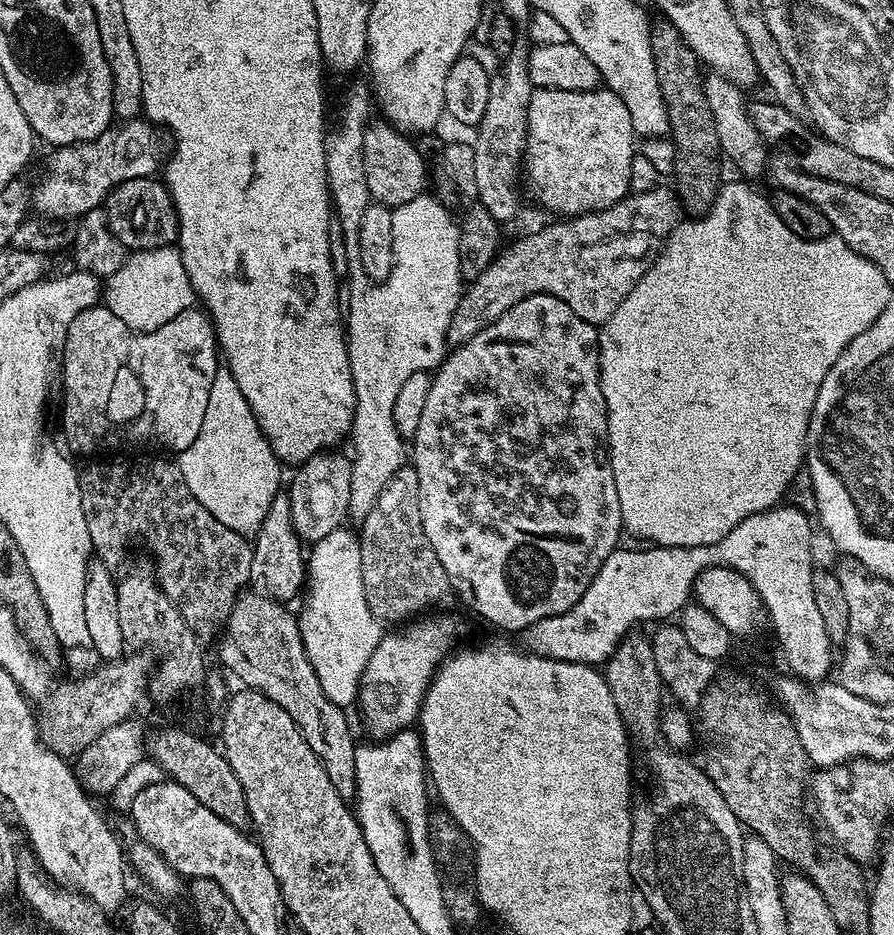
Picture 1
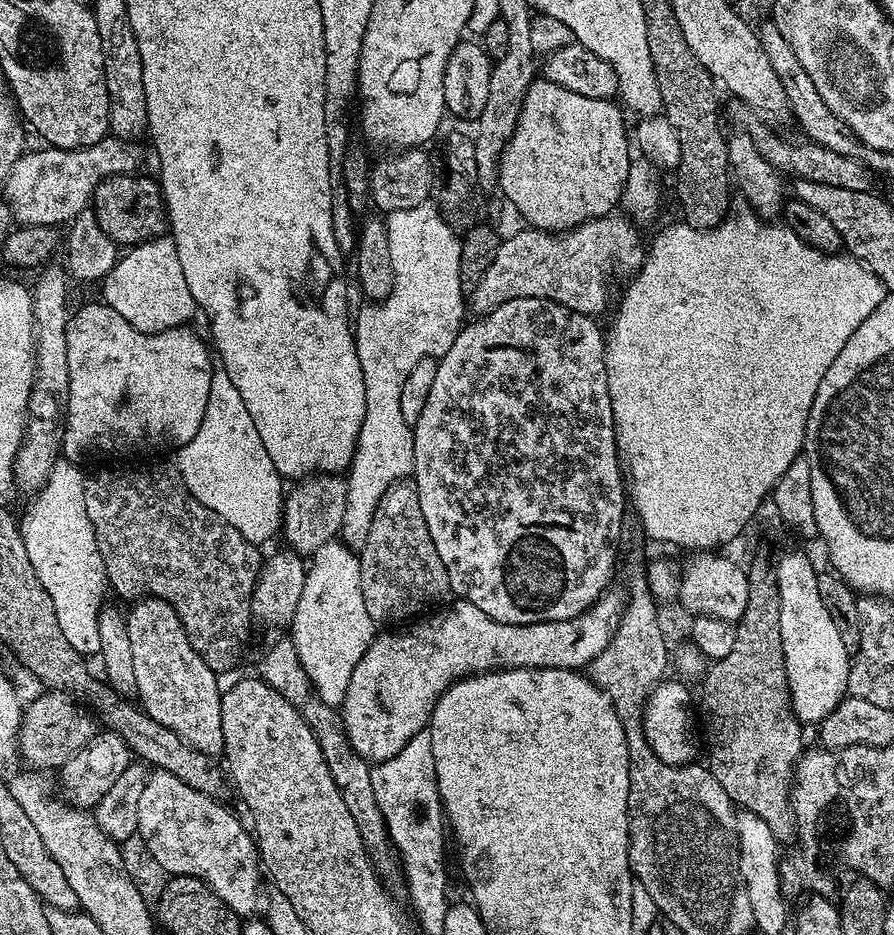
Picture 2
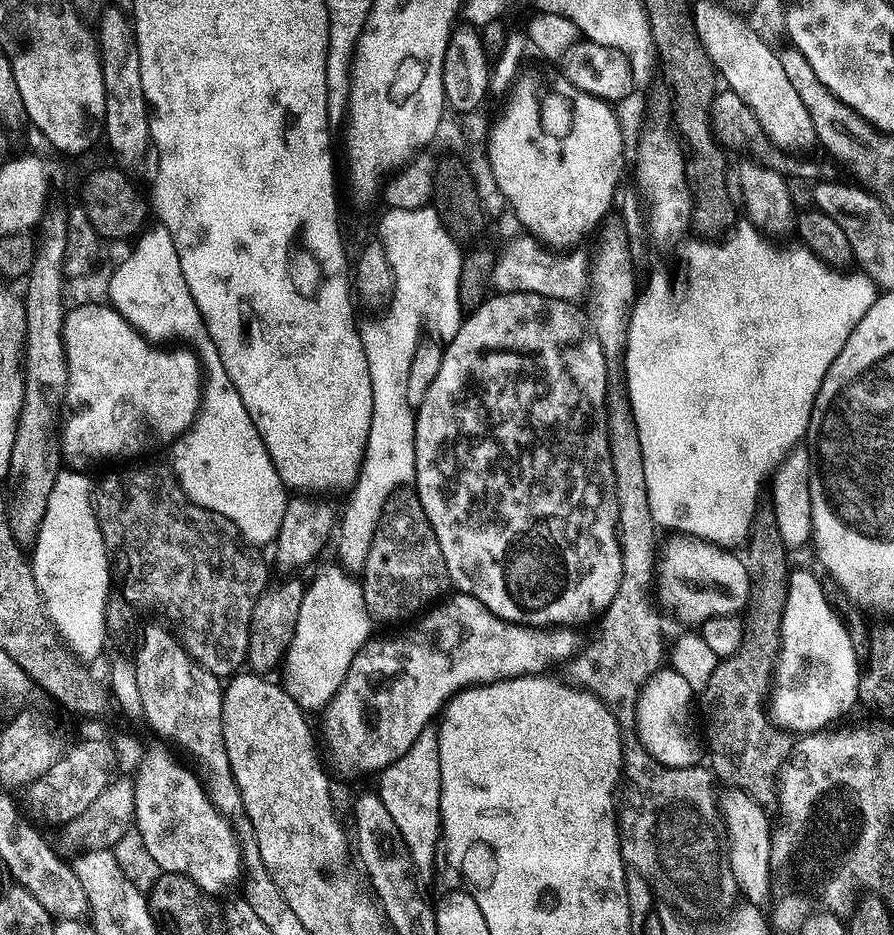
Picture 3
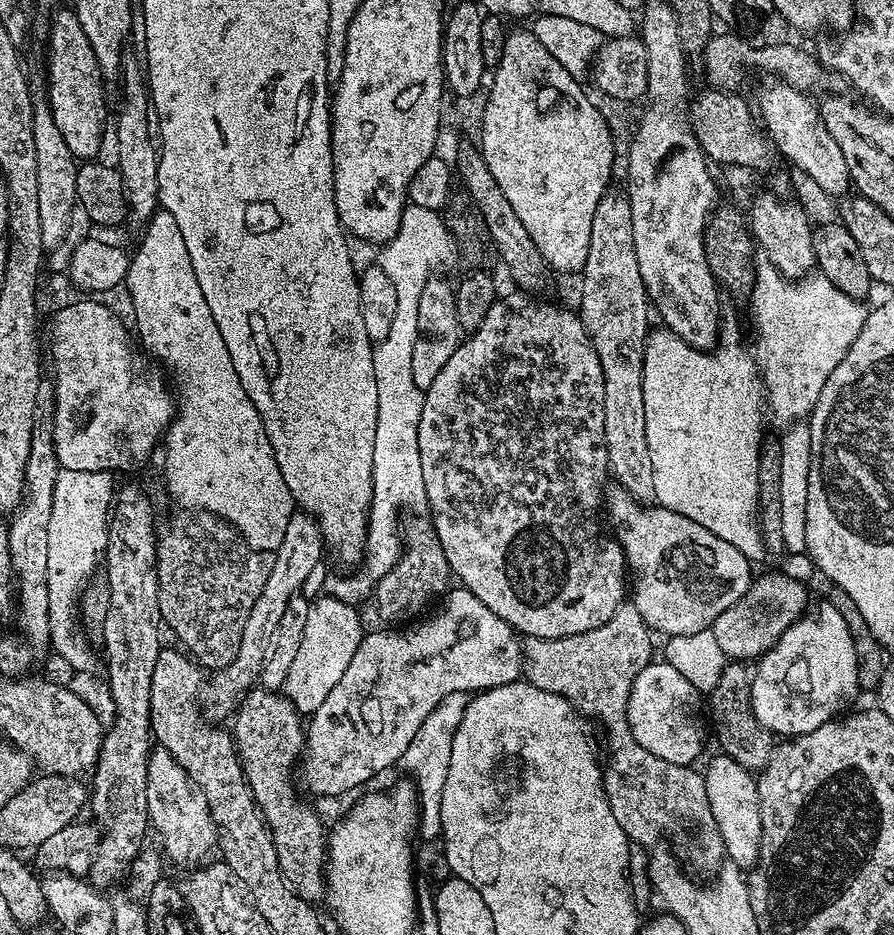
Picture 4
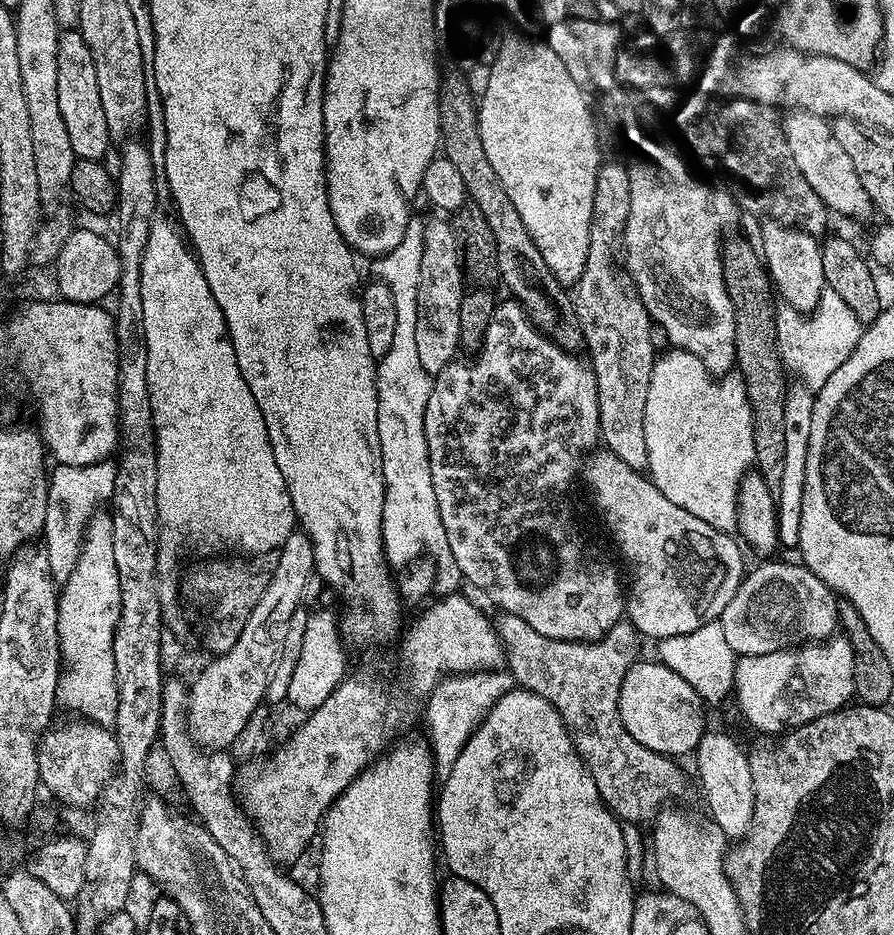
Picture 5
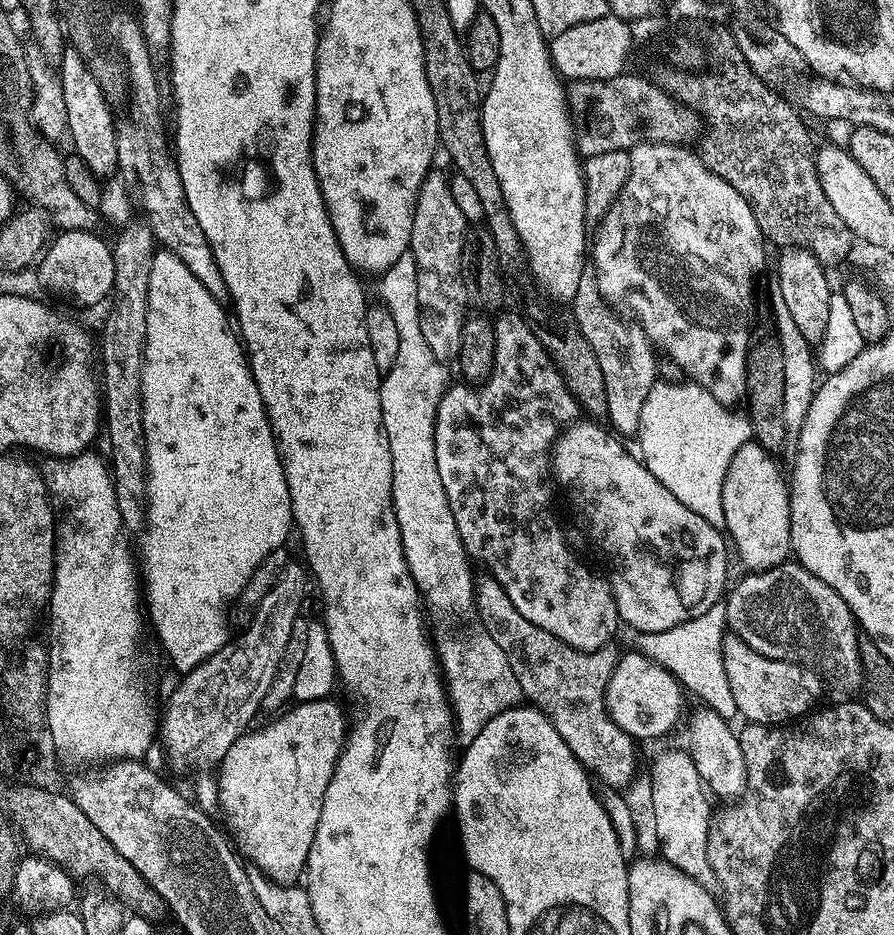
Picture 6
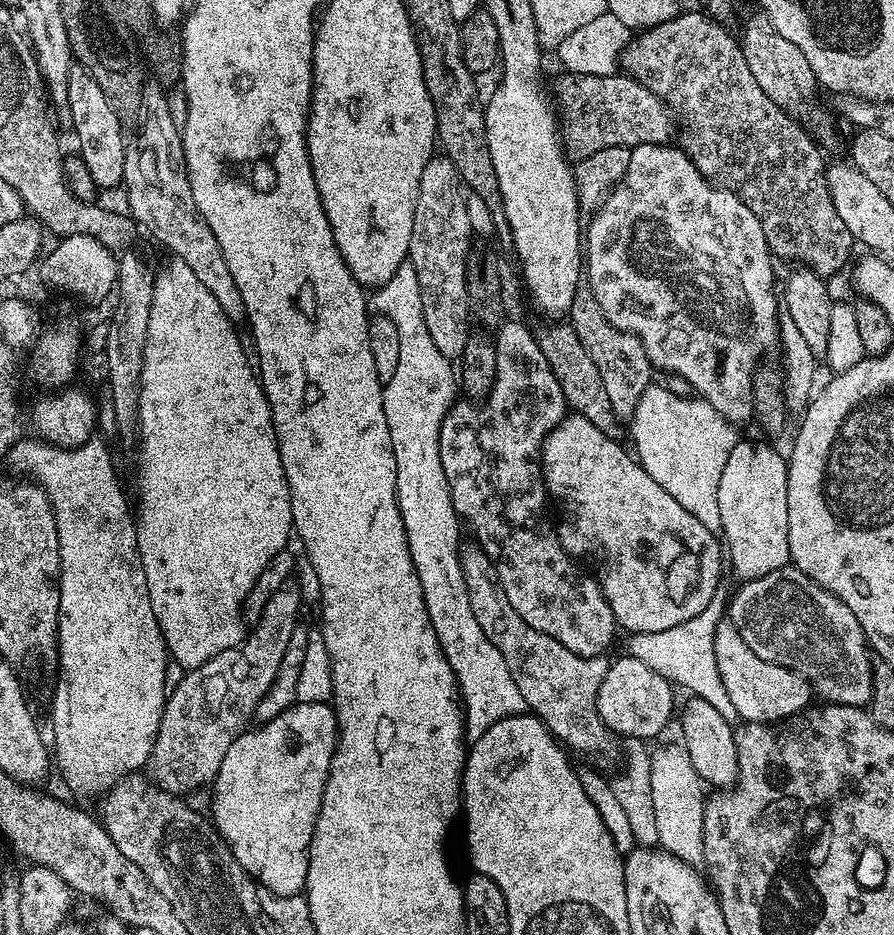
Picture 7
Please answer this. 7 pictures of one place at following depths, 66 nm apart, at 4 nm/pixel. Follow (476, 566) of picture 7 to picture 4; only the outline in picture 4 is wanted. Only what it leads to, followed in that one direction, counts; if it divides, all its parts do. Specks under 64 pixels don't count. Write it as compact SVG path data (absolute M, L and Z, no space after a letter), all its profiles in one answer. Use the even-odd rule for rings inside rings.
M625 602L618 606L618 610L614 610L614 618L610 618L610 622L602 622L598 630L586 630L586 634L574 634L566 638L524 636L522 676L528 683L538 686L538 690L550 690L550 694L558 694L566 698L581 716L591 718L597 725L600 723L608 731L608 760L606 756L602 764L604 789L606 798L610 802L610 810L614 818L618 818L618 826L622 826L629 841L636 846L654 846L668 833L677 845L674 849L675 853L683 860L683 867L689 873L716 874L720 872L726 857L722 834L718 834L718 822L714 822L714 813L710 811L710 798L706 798L703 771L687 764L666 762L666 758L658 758L650 754L646 746L638 746L638 738L634 738L630 730L628 703L634 678L638 678L638 674L642 674L642 670L654 660L652 632L648 629L648 624L646 617L638 614L638 610L632 603Z

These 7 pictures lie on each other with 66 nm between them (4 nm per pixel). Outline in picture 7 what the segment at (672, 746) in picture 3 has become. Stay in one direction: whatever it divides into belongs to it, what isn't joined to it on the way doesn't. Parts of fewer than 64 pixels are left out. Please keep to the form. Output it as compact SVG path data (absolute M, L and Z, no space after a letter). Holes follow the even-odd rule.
M624 654L620 661L609 663L606 678L602 680L602 690L598 690L598 702L596 709L602 718L602 722L620 738L635 738L643 742L650 741L651 736L656 736L668 724L668 719L673 719L674 708L672 712L672 692L674 685L662 674L650 670L646 662L638 662L638 658Z

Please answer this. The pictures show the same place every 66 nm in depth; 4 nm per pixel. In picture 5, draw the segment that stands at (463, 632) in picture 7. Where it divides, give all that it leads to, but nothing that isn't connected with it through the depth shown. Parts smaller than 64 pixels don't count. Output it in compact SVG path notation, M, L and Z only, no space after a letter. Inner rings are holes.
M409 219L406 234L394 250L375 261L379 283L390 286L394 294L394 306L398 313L398 323L394 329L394 343L376 366L376 389L378 390L378 442L382 446L382 474L384 475L384 505L382 506L382 538L384 558L393 569L404 570L412 561L427 554L436 564L435 591L440 594L456 594L461 591L462 577L458 562L450 552L450 542L446 540L446 526L442 526L442 514L438 514L438 498L434 498L434 486L430 474L430 458L426 446L426 402L430 402L433 377L422 366L418 358L418 342L414 342L418 322L418 278L422 274L422 248L424 246L423 219ZM507 670L453 674L441 680L440 685L426 701L426 716L428 712L426 743L432 749L432 759L437 773L446 774L452 769L458 754L462 754L466 742L472 736L472 731L513 687L512 673Z

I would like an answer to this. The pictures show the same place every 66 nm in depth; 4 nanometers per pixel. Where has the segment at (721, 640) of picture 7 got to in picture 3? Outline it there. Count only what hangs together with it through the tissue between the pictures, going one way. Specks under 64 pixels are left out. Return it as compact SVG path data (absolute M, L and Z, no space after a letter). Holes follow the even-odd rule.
M793 571L788 578L788 593L784 617L780 627L780 653L771 674L770 719L778 728L789 734L818 732L835 725L839 716L844 716L860 700L862 664L850 642L850 634L840 621L840 616L826 602L822 594L821 577L812 572Z

